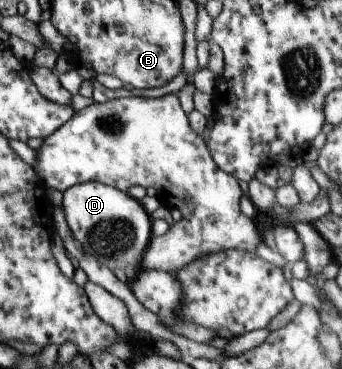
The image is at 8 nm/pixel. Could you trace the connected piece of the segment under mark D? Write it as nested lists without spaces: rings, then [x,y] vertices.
[[[87,181],[74,184],[62,192],[60,207],[67,228],[80,242],[82,249],[109,270],[133,266],[138,270],[142,252],[150,241],[151,218],[143,211],[139,201],[127,193],[100,182]]]

